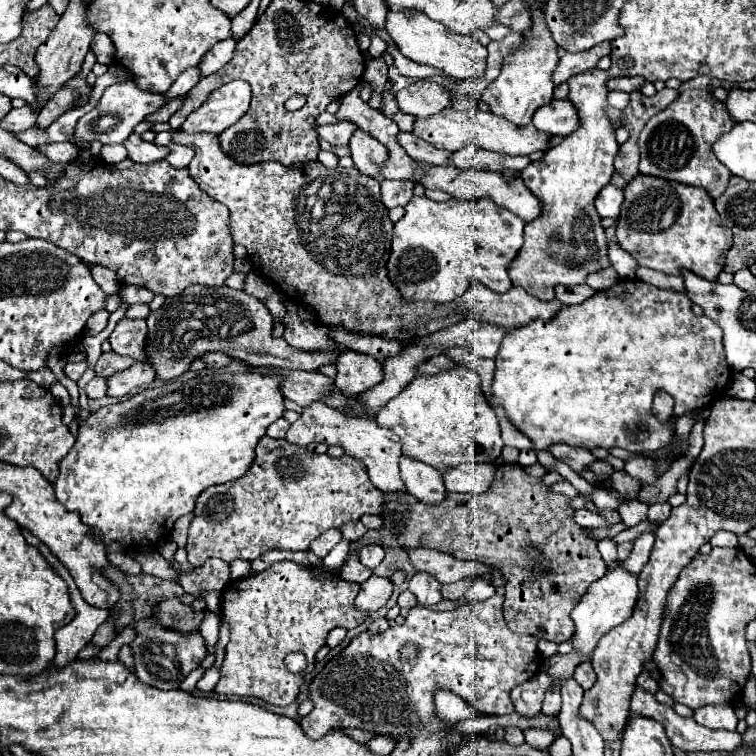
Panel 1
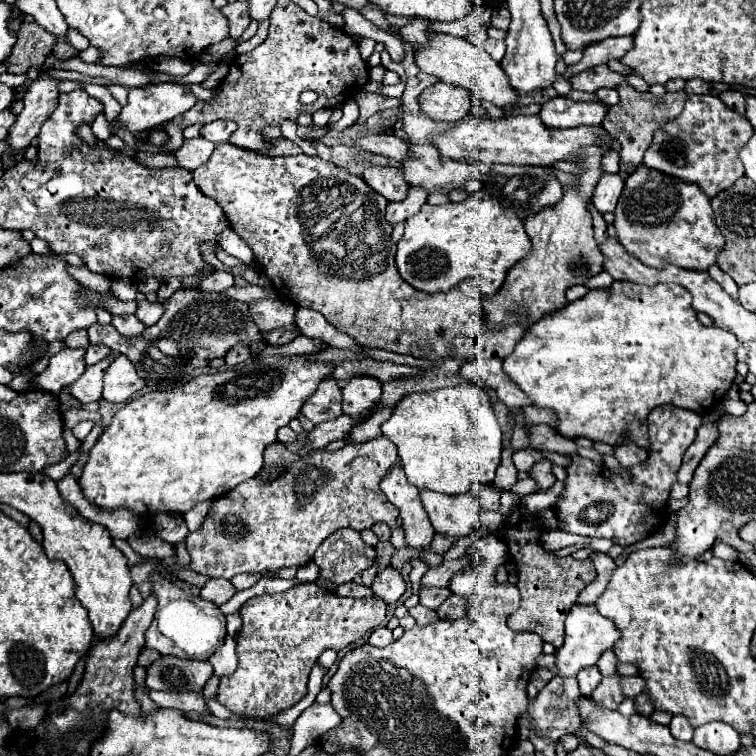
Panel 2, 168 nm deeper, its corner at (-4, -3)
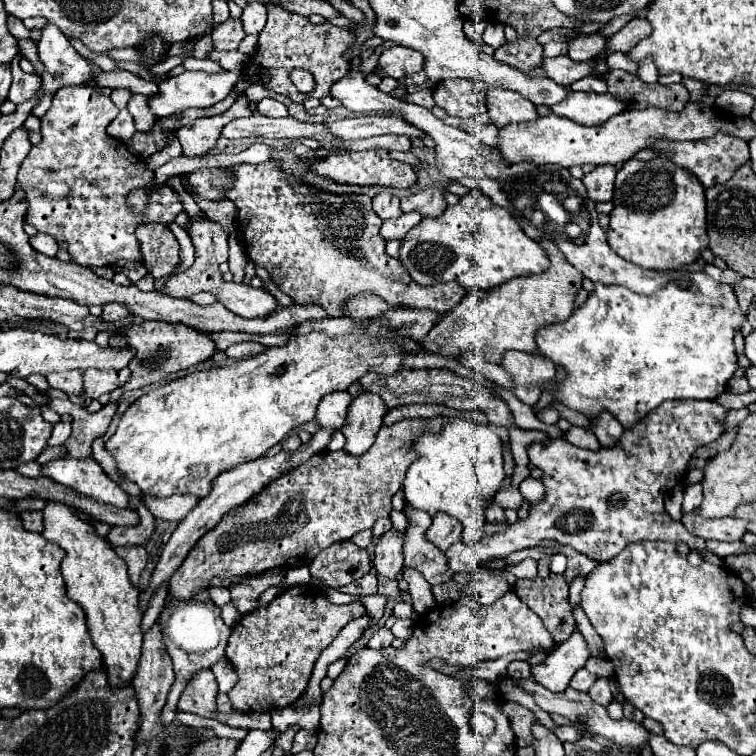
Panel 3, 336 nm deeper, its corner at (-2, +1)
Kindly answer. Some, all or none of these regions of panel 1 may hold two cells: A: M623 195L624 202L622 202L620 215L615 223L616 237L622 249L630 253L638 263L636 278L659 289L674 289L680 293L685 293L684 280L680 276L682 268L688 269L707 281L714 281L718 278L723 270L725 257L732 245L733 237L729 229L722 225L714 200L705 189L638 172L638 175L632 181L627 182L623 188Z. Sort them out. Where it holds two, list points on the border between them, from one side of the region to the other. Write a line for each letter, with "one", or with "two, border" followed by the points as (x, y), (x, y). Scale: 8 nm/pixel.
A: two, border (639, 266), (649, 267), (665, 274), (679, 275)

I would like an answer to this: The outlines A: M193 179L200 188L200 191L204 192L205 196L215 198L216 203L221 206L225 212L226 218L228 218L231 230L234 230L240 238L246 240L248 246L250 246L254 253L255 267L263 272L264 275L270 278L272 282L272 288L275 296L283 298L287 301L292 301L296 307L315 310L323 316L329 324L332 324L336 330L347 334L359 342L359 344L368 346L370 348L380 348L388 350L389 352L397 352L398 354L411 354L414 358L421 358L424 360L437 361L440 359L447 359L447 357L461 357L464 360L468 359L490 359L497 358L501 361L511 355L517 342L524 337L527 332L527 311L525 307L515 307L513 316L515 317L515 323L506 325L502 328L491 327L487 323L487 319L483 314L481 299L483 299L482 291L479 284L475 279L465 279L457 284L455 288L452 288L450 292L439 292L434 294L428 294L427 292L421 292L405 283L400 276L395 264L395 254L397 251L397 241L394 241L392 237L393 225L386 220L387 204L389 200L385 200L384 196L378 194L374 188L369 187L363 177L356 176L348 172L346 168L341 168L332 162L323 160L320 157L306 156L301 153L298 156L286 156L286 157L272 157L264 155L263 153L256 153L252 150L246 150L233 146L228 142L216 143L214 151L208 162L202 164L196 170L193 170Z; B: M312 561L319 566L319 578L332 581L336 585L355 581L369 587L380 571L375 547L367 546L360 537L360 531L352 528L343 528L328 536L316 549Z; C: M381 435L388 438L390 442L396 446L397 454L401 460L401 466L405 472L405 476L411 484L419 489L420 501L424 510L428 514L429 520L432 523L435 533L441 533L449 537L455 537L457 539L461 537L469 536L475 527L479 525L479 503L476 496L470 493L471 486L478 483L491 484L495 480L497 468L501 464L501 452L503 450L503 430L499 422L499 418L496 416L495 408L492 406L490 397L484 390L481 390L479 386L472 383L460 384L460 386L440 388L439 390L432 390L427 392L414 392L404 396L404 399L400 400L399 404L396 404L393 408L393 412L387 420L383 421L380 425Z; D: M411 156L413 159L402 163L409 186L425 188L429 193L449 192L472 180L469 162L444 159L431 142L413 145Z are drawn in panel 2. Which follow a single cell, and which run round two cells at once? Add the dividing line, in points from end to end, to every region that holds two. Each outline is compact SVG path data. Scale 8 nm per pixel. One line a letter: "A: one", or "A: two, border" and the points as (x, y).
A: one
B: two, border (376, 559), (363, 569), (354, 578), (355, 580)
C: two, border (420, 490), (425, 487), (449, 494), (469, 493)
D: one

